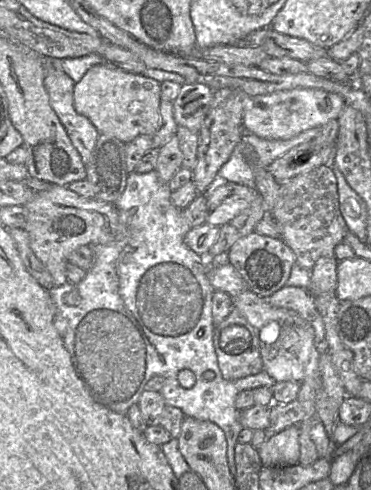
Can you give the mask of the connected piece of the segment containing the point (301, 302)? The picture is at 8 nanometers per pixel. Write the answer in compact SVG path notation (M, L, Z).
M284 286L268 298L268 303L277 308L295 311L314 330L316 346L324 346L324 323L314 304L314 295L309 288Z

